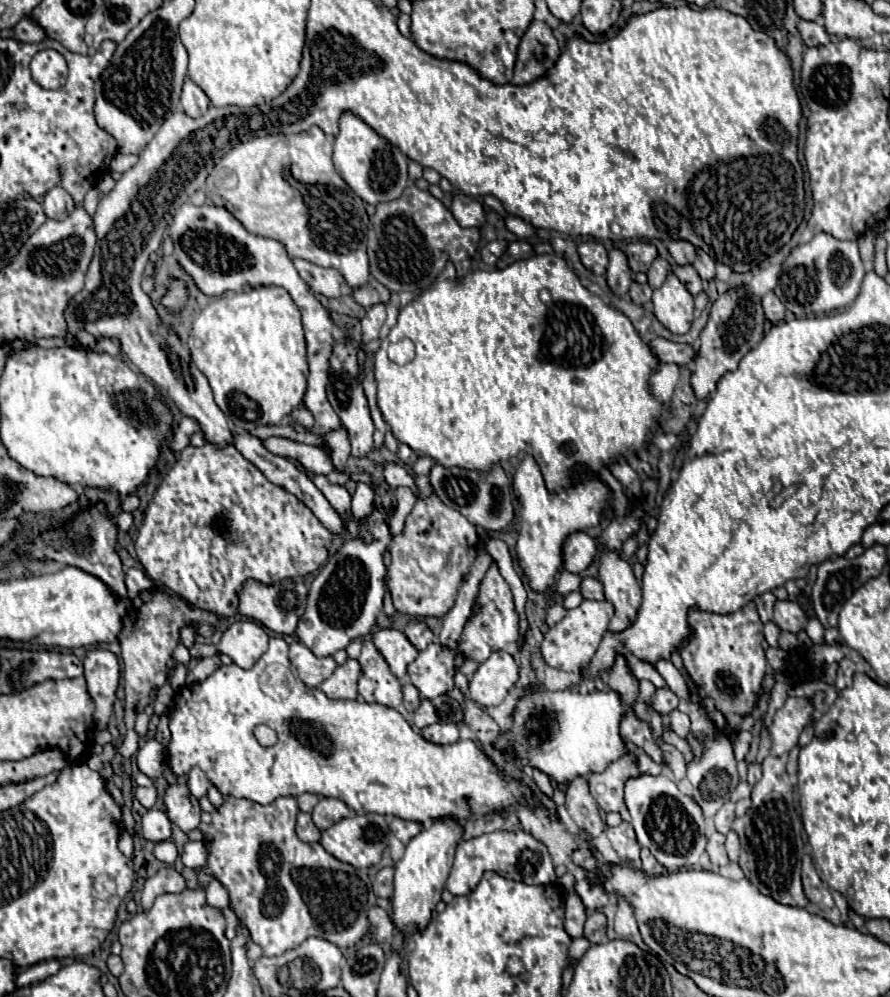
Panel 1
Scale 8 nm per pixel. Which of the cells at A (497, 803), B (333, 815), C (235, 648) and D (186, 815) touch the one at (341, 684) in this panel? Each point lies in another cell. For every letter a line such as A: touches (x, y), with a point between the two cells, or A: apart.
A: touches (335, 699)
B: apart
C: apart
D: apart

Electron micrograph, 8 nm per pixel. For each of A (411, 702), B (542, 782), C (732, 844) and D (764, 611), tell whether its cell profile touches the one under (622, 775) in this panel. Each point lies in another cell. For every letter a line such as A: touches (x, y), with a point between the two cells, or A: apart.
A: apart
B: apart
C: apart
D: apart

